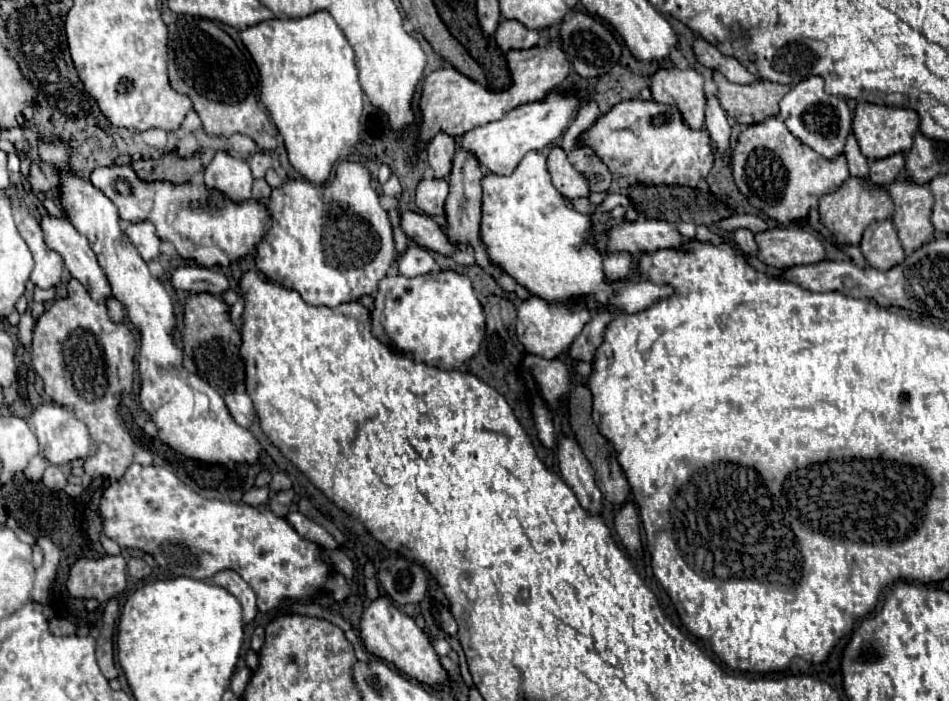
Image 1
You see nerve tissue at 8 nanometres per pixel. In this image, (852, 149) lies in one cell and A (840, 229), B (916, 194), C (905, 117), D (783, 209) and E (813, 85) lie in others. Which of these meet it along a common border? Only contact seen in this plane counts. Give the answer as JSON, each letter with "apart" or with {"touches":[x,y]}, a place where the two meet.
{"A":{"touches":[859,179]},"B":"apart","C":{"touches":[859,147]},"D":{"touches":[847,164]},"E":{"touches":[846,143]}}

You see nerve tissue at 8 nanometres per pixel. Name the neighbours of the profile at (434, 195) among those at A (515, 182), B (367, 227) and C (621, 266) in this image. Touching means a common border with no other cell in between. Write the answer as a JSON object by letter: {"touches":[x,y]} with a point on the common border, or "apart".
{"A":"apart","B":"apart","C":"apart"}

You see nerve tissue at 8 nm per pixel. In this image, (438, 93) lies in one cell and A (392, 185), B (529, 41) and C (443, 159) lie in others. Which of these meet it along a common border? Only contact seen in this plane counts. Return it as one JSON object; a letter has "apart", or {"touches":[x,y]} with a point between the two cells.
{"A":"apart","B":{"touches":[523,49]},"C":{"touches":[444,132]}}

